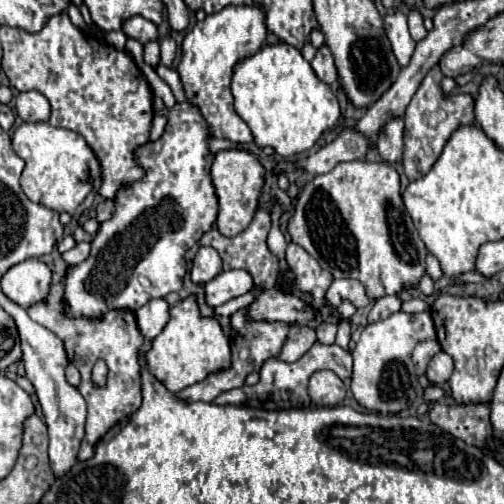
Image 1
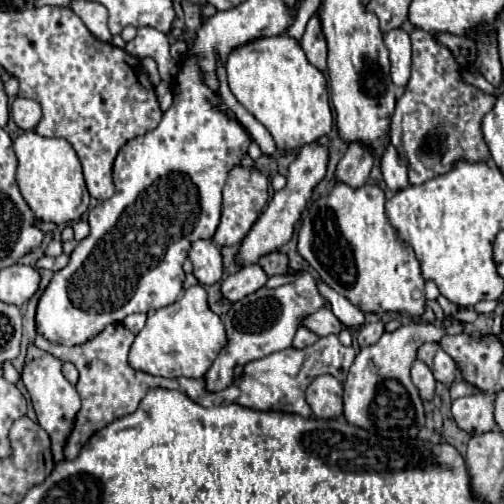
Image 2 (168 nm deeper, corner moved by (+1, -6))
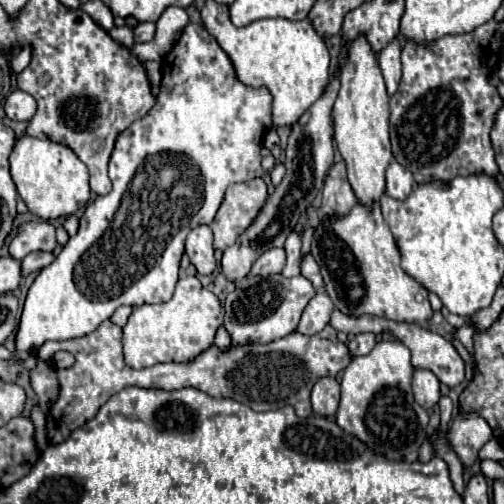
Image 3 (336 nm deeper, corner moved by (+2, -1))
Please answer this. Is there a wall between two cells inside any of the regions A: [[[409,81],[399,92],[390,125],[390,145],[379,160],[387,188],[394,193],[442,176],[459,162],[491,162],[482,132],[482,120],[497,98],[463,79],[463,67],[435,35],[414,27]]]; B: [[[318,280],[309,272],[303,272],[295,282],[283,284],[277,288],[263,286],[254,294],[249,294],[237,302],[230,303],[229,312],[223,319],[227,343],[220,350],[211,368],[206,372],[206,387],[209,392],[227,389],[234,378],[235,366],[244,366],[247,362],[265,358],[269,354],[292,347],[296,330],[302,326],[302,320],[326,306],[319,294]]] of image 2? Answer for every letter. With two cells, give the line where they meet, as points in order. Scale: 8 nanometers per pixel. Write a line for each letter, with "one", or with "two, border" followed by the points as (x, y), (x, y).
A: two, border (390, 145), (396, 150), (406, 166), (407, 179), (410, 184)
B: one

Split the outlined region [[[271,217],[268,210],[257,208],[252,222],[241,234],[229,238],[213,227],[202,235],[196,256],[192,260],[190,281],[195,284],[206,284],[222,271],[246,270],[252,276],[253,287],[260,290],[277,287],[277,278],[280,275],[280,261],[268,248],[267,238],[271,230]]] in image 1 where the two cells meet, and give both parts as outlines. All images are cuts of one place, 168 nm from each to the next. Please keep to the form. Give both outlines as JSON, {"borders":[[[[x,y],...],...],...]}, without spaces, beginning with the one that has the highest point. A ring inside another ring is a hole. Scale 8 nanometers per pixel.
{"borders":[[[[258,207],[252,222],[241,234],[229,238],[229,236],[224,236],[218,229],[213,227],[202,235],[199,245],[212,247],[218,251],[220,259],[223,262],[223,271],[234,269],[246,270],[252,276],[254,288],[260,290],[274,288],[277,287],[281,263],[279,258],[268,248],[267,244],[272,223],[269,211]]],[[[199,245],[192,260],[190,281],[195,284],[206,284],[223,271],[223,262],[215,248]]]]}

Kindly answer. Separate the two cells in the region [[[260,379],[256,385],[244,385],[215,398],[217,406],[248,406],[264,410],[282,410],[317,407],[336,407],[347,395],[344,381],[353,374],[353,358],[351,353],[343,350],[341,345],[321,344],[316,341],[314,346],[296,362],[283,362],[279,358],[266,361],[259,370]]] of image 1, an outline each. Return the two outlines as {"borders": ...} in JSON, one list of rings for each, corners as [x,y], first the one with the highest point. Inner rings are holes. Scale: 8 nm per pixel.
{"borders":[[[[316,341],[314,346],[296,362],[287,363],[279,358],[271,358],[266,361],[259,370],[260,379],[256,385],[244,385],[241,388],[223,392],[215,398],[214,403],[217,406],[248,406],[251,408],[263,408],[264,410],[308,408],[312,406],[308,393],[308,383],[311,376],[320,370],[332,370],[342,381],[350,379],[353,374],[351,353],[343,350],[341,345],[337,343],[327,345]]],[[[320,370],[311,376],[308,393],[312,406],[336,407],[345,399],[347,389],[344,381],[332,370]]]]}

